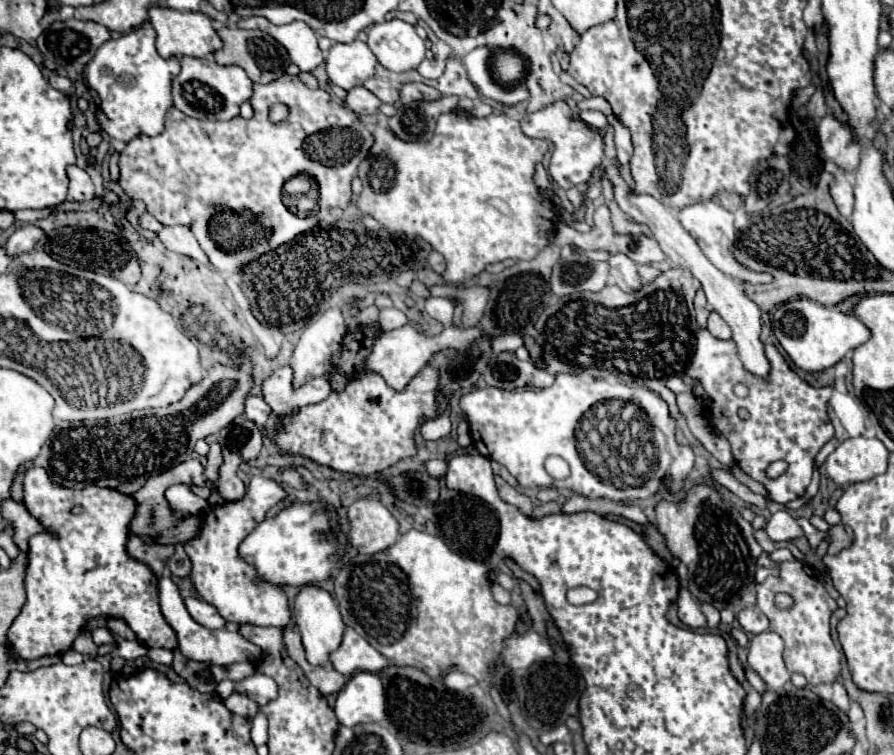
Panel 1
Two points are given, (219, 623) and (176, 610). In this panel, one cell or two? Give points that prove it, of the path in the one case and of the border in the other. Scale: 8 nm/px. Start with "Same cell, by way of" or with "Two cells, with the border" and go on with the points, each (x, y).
Two cells, with the border (184, 598), (186, 609), (188, 609), (190, 615), (200, 625), (213, 630), (226, 628)

